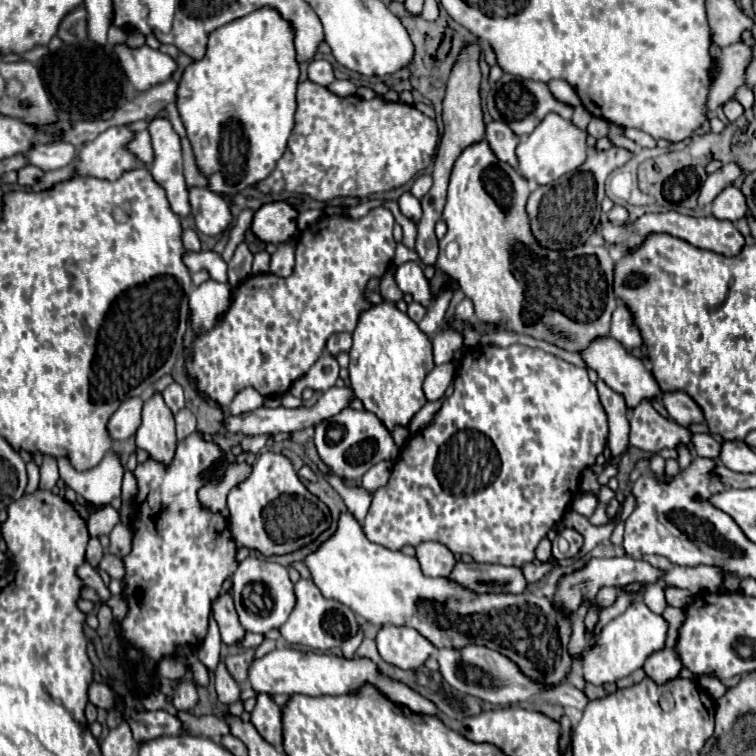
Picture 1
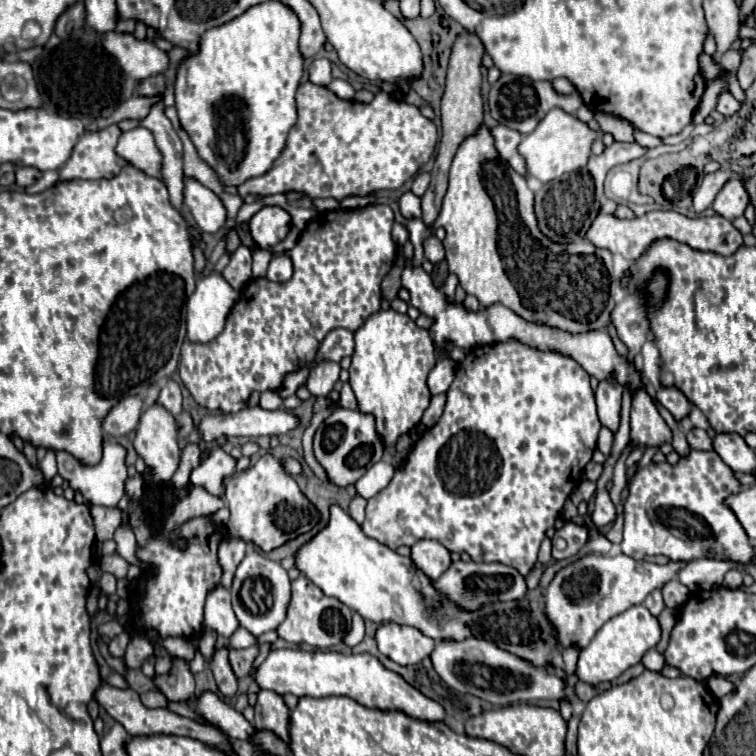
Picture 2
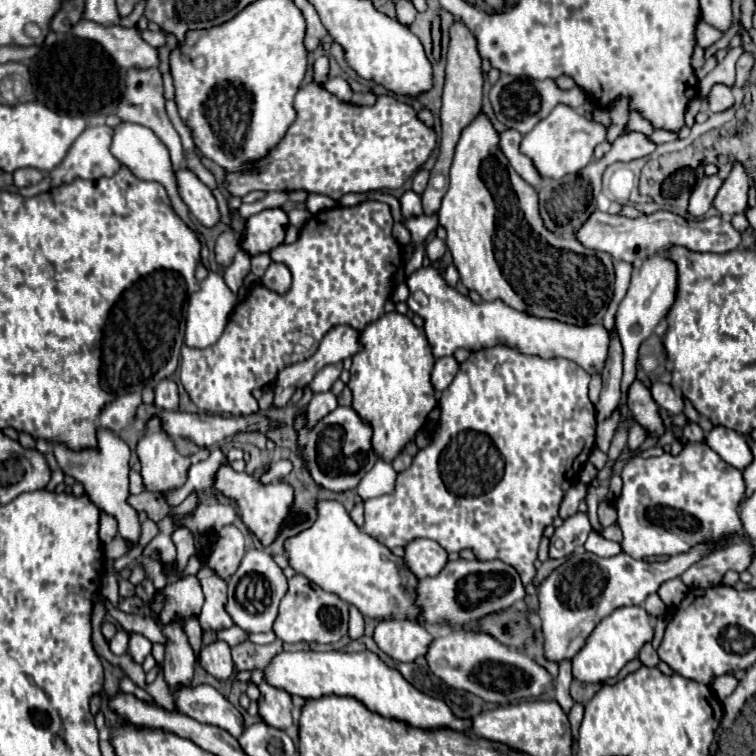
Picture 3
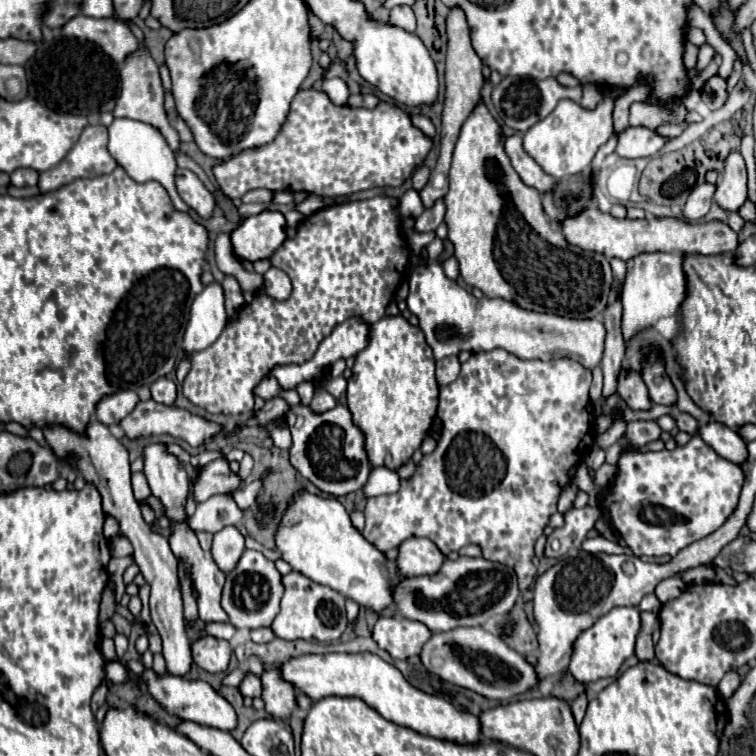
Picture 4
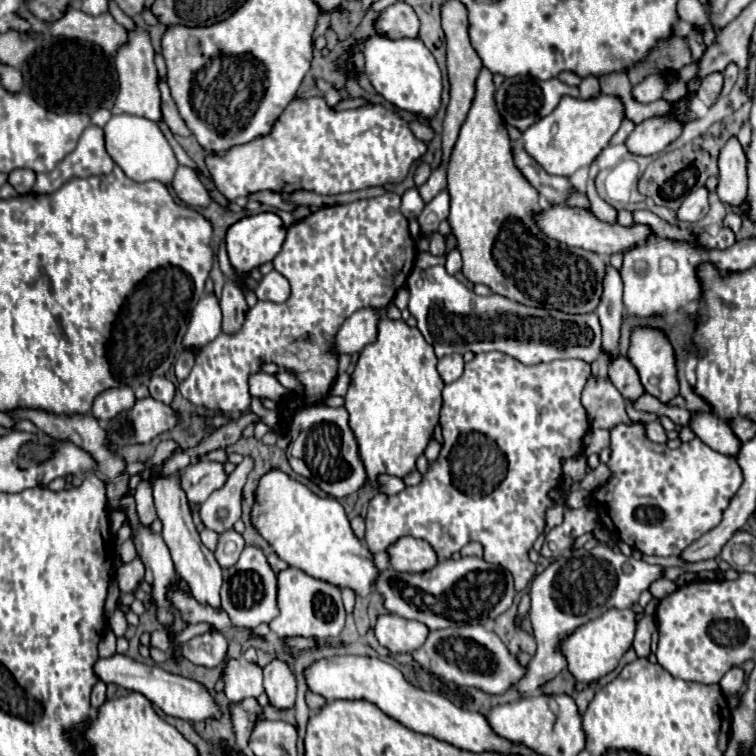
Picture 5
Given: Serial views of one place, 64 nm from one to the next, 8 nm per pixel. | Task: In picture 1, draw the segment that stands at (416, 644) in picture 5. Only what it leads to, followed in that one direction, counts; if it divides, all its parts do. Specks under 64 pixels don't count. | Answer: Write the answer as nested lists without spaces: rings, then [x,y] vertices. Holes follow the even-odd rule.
[[[382,626],[376,636],[376,644],[382,660],[402,670],[422,666],[436,650],[432,642],[408,626]]]

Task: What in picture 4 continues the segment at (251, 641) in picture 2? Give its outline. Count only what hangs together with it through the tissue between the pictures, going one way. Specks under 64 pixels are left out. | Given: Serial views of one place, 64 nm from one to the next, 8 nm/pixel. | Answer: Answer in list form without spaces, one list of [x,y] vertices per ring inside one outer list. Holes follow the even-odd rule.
[[[206,624],[207,635],[214,636],[214,638],[224,638],[230,640],[234,636],[236,628],[232,624]]]

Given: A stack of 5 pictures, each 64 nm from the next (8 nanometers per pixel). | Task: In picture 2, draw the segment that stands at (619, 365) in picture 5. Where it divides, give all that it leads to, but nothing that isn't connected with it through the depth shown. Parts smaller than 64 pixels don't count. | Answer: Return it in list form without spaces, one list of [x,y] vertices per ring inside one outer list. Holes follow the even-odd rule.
[[[638,390],[632,400],[630,412],[630,444],[656,448],[672,442],[672,430],[658,414],[648,392]]]

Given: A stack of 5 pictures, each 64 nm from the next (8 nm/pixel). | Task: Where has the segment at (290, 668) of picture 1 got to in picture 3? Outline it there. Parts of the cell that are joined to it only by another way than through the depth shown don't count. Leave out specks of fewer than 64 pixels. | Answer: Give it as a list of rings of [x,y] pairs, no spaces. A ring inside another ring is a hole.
[[[280,652],[276,654],[270,664],[262,670],[264,680],[272,684],[274,688],[280,688],[288,694],[302,696],[306,700],[320,698],[320,696],[352,696],[360,700],[366,708],[372,708],[372,712],[378,712],[388,718],[404,720],[418,728],[452,728],[452,730],[470,730],[468,720],[458,720],[450,708],[438,700],[422,694],[412,684],[408,684],[402,674],[390,666],[386,666],[374,652]]]

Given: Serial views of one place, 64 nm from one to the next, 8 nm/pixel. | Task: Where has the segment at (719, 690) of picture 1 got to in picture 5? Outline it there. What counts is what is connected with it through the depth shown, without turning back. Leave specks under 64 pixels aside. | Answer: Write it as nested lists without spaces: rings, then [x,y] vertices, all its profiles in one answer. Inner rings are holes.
[[[732,668],[724,674],[724,678],[720,680],[720,688],[724,692],[724,696],[734,696],[742,690],[744,686],[744,670],[742,668]]]

